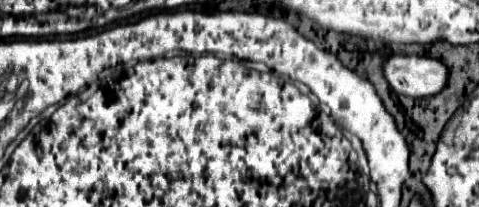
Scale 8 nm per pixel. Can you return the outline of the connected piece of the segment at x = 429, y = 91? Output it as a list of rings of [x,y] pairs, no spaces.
[[[390,55],[384,61],[382,71],[396,93],[414,99],[440,93],[448,81],[444,63],[426,55]]]

